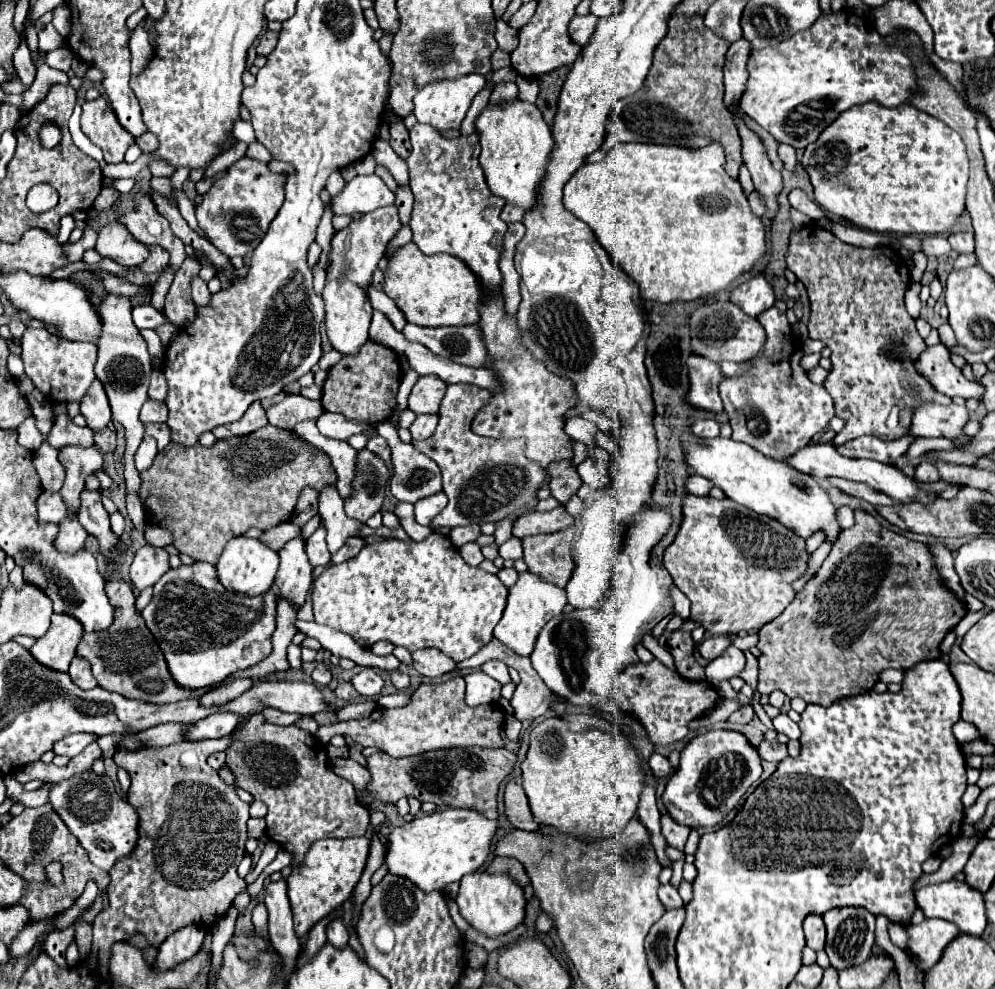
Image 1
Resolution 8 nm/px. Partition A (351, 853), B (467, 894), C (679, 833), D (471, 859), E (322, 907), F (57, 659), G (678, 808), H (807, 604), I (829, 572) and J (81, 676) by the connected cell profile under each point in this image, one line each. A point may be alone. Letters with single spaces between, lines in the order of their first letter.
A E
B
C
D
F
G
H I
J

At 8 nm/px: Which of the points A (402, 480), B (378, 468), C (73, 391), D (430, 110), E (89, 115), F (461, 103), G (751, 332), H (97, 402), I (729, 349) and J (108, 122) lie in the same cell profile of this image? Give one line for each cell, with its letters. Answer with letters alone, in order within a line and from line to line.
A
B
C
D F
E J
G I
H

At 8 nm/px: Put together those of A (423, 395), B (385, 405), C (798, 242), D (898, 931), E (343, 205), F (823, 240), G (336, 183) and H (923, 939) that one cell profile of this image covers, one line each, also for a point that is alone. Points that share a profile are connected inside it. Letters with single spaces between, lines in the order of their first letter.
A
B
C F
D
E
G
H

